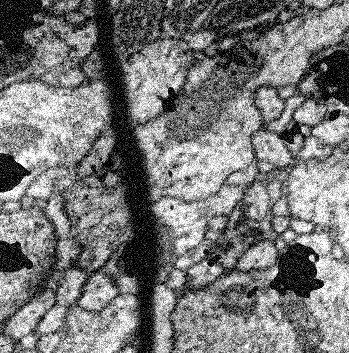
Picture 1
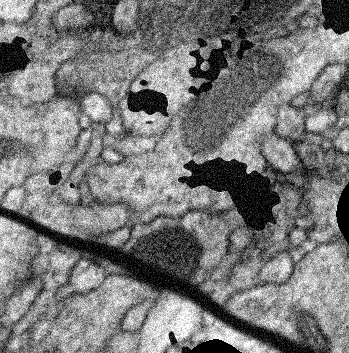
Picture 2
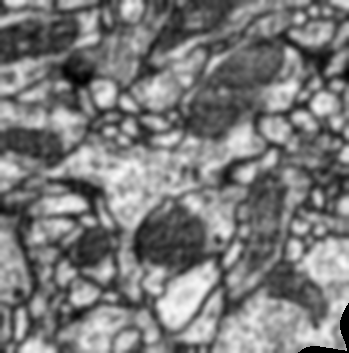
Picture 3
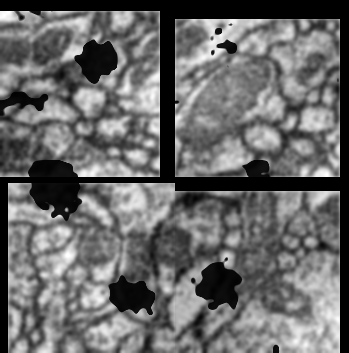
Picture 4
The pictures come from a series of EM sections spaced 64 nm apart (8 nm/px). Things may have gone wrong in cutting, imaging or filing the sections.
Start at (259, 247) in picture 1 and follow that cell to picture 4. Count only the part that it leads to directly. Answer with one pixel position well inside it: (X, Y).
(286, 260)

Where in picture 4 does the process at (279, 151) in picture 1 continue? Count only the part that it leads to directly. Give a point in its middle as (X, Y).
(260, 137)

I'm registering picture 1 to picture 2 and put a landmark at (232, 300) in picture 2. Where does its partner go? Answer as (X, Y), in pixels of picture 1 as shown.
(216, 285)

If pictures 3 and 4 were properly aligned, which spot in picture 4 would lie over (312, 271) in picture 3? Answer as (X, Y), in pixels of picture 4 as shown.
(302, 285)

